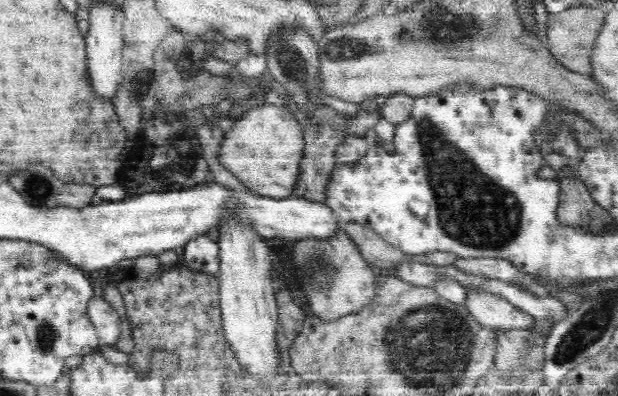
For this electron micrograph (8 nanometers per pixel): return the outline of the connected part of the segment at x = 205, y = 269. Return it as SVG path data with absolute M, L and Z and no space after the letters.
M206 235L194 237L188 241L184 248L184 261L182 266L208 275L218 275L220 270L220 250L217 243Z

